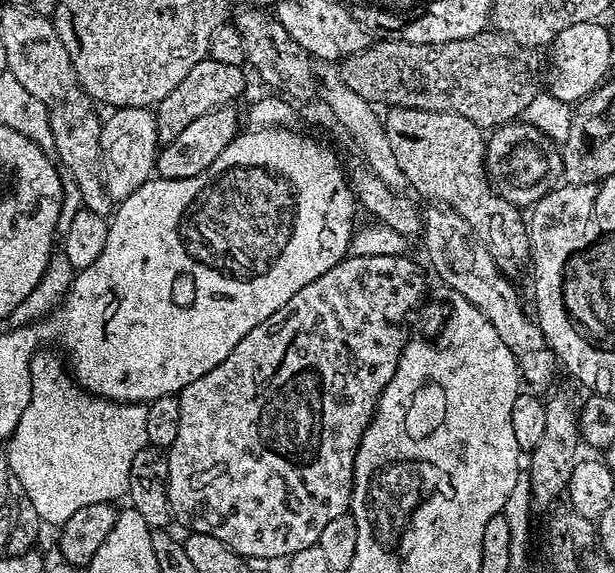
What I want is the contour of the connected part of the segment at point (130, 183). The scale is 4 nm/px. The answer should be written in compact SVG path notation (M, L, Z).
M120 107L110 112L111 116L102 120L101 153L99 154L99 169L103 173L103 187L112 201L122 201L129 197L141 185L145 185L156 174L155 161L161 144L158 141L155 116L146 107Z

